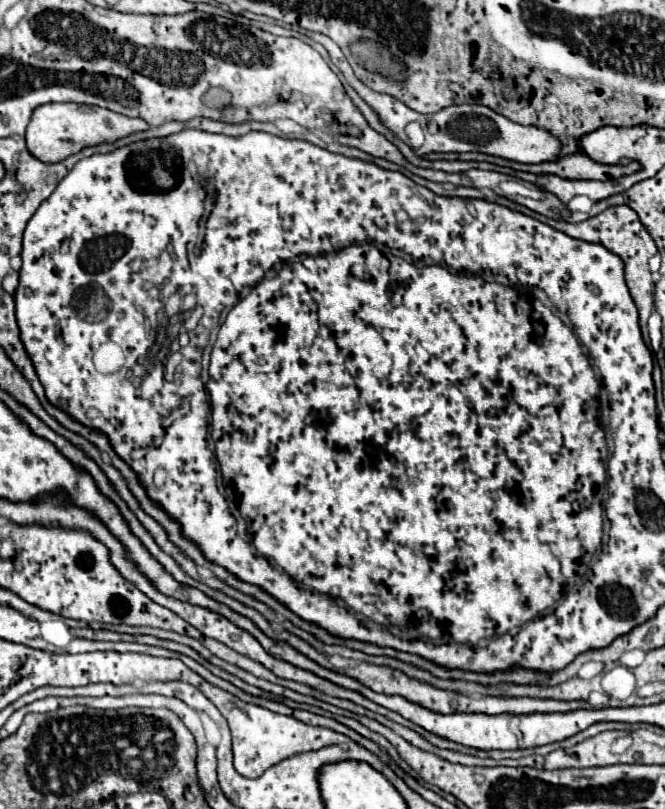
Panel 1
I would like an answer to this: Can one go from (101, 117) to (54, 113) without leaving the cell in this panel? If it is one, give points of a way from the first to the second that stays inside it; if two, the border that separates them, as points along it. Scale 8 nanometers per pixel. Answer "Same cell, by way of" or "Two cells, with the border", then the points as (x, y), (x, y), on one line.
Same cell, by way of (77, 119)

